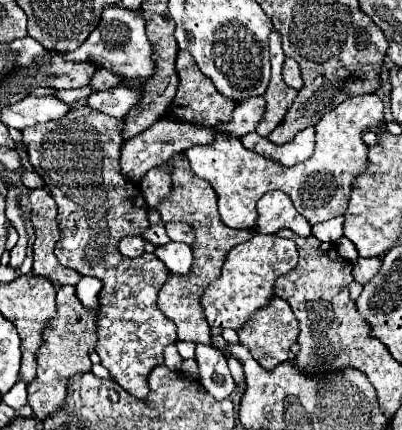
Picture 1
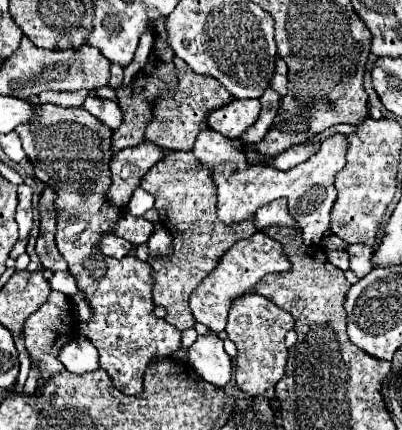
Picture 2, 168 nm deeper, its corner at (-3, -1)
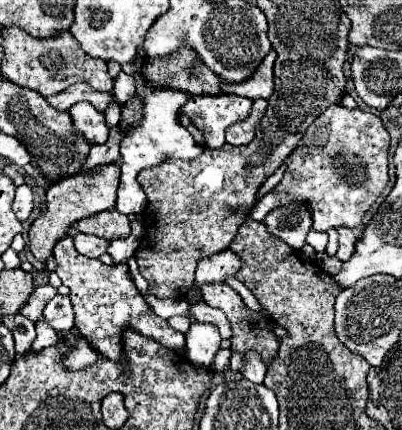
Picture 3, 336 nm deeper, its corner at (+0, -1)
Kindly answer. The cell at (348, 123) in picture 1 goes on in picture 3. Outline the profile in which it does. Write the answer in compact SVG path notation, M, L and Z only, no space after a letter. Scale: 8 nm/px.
M289 203L283 209L273 209L263 223L269 233L285 241L291 249L299 251L305 245L305 235L309 233L313 221L305 203Z

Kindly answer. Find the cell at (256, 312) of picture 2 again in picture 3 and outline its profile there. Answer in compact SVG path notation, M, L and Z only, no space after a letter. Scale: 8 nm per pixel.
M215 283L215 285L203 285L201 287L201 293L203 293L203 299L207 301L207 305L215 307L215 309L221 309L231 327L233 327L233 341L231 341L231 351L233 351L233 357L231 357L231 363L229 367L233 371L239 371L241 365L243 365L243 353L247 353L249 349L255 349L257 353L261 353L261 357L265 359L265 363L269 365L273 361L273 357L277 355L277 345L279 345L279 339L271 333L271 327L275 325L269 317L265 317L263 313L251 313L251 309L247 309L241 301L241 297L231 289L227 287L225 283Z

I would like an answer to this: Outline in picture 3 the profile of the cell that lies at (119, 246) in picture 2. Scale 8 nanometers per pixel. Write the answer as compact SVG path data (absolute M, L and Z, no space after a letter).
M75 233L73 243L79 253L83 253L85 257L93 257L93 259L101 257L109 247L109 241L95 237L95 235L85 235L85 233Z

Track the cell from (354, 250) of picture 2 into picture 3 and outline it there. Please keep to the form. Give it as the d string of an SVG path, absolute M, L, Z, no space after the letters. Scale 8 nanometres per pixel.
M339 227L337 233L339 233L337 257L339 257L341 261L347 261L347 259L353 255L353 251L355 251L355 241L357 241L357 237L355 237L355 233L353 233L351 229L347 229L347 227Z

